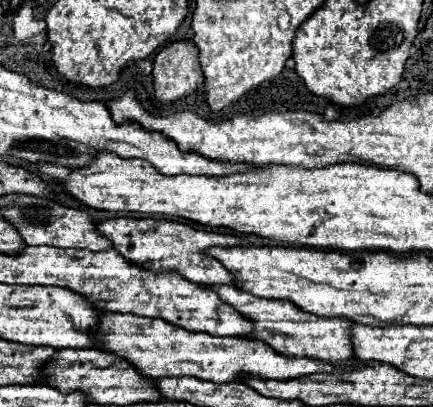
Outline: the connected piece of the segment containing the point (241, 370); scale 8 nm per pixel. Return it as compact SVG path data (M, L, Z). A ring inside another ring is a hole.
M104 313L100 319L100 349L112 351L124 359L128 359L140 373L152 379L160 377L196 377L212 383L228 383L228 381L242 381L244 377L262 377L262 379L296 379L312 373L332 373L332 369L340 369L340 365L334 365L330 361L316 361L312 357L288 357L282 353L276 353L268 343L260 339L248 339L248 337L212 337L208 333L188 333L186 329L180 329L178 325L168 325L160 319L150 317L136 317L136 315L124 315L124 313Z

